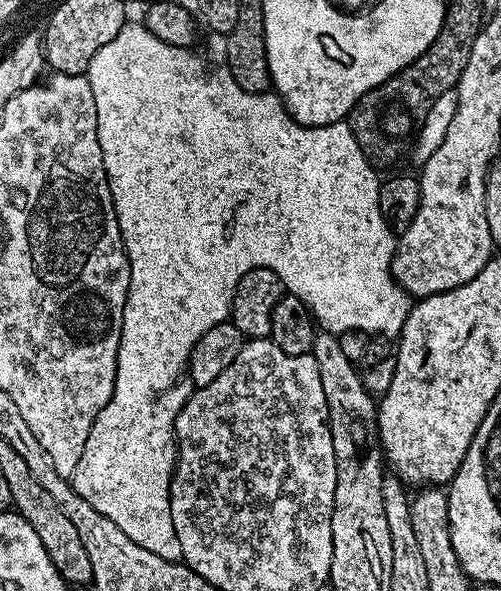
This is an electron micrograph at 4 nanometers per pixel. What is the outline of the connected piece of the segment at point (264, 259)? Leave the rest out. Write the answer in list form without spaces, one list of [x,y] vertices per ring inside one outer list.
[[[133,21],[126,22],[123,29],[119,29],[119,33],[115,33],[115,37],[111,37],[111,41],[107,41],[107,45],[103,45],[103,49],[99,49],[99,53],[95,53],[95,57],[91,57],[89,62],[89,70],[87,78],[91,85],[91,93],[95,93],[95,109],[97,110],[97,136],[99,137],[99,149],[103,153],[103,169],[107,173],[107,181],[111,189],[111,197],[113,198],[113,208],[117,214],[119,221],[119,229],[121,230],[121,240],[125,246],[125,252],[129,258],[129,292],[127,293],[127,301],[123,309],[123,321],[121,322],[121,340],[119,341],[119,353],[117,354],[117,376],[115,377],[115,389],[111,401],[107,401],[107,405],[103,405],[103,409],[99,413],[99,417],[95,417],[95,421],[91,425],[91,433],[87,433],[87,445],[83,449],[83,457],[79,457],[79,465],[75,465],[75,473],[71,477],[71,482],[75,493],[79,493],[79,497],[83,497],[83,501],[87,501],[87,505],[91,505],[95,509],[99,509],[99,513],[103,513],[103,517],[111,517],[111,521],[115,521],[115,525],[119,525],[119,529],[123,529],[123,533],[127,533],[127,537],[131,537],[131,541],[135,541],[135,545],[143,545],[151,553],[155,553],[159,557],[175,561],[180,558],[181,550],[179,549],[179,537],[175,537],[175,525],[169,521],[169,510],[171,509],[171,501],[169,500],[169,486],[173,480],[173,468],[177,458],[177,445],[175,442],[175,420],[179,412],[183,409],[183,405],[193,394],[195,388],[193,382],[189,380],[189,354],[191,349],[195,349],[195,341],[199,341],[199,337],[203,337],[203,333],[207,333],[207,329],[211,329],[215,325],[226,322],[230,318],[229,310],[233,304],[235,297],[235,289],[239,285],[239,281],[243,281],[243,277],[247,277],[247,273],[251,273],[251,269],[259,269],[260,267],[270,267],[281,279],[282,288],[288,294],[299,297],[299,301],[303,301],[308,307],[310,315],[314,320],[320,323],[320,326],[333,335],[342,335],[344,331],[363,331],[366,335],[387,335],[390,337],[400,336],[403,325],[409,316],[411,306],[411,296],[393,280],[393,255],[397,251],[397,239],[395,232],[387,225],[387,221],[383,217],[383,213],[379,213],[379,189],[381,188],[382,180],[377,179],[379,174],[378,168],[369,162],[369,158],[363,153],[363,149],[359,145],[359,141],[355,137],[355,133],[350,129],[348,122],[342,121],[332,123],[331,125],[323,125],[322,127],[301,127],[289,115],[288,109],[285,107],[285,102],[281,100],[276,93],[266,93],[263,95],[252,95],[243,89],[239,89],[239,85],[235,81],[235,77],[231,77],[228,69],[221,71],[208,71],[205,68],[205,63],[197,55],[192,55],[194,52],[187,47],[176,47],[175,45],[167,45],[167,41],[159,41],[159,37],[155,37],[155,33],[151,33],[145,28],[144,22]]]

